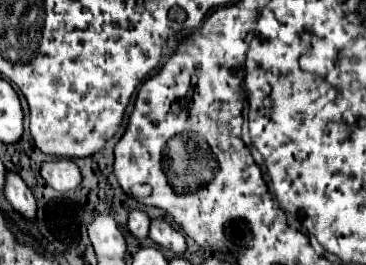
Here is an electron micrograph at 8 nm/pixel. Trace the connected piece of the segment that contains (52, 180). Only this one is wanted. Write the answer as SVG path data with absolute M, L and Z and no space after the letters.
M61 159L61 161L45 161L41 165L41 177L57 191L67 193L73 191L81 183L79 167L73 165L73 161Z

